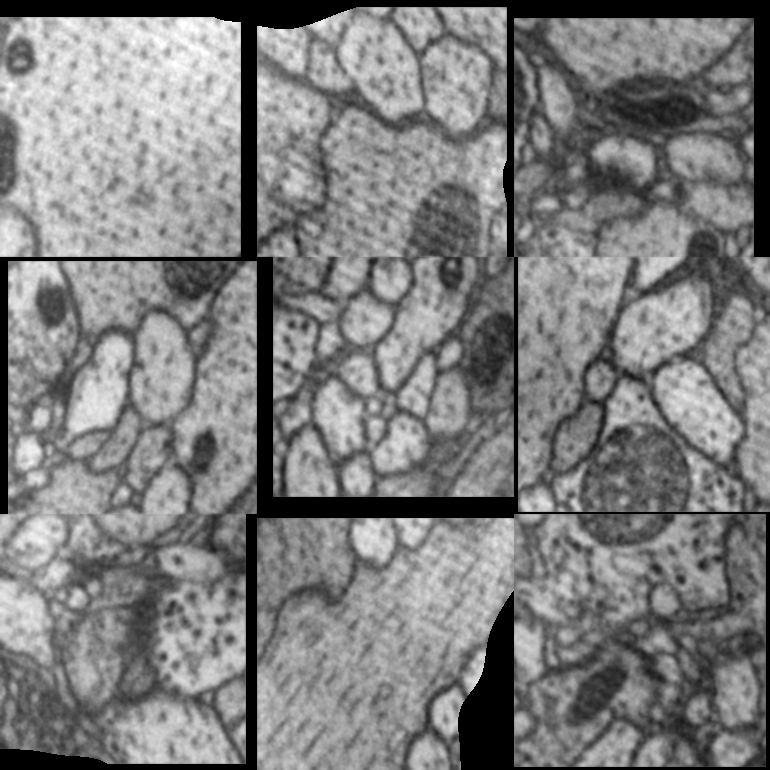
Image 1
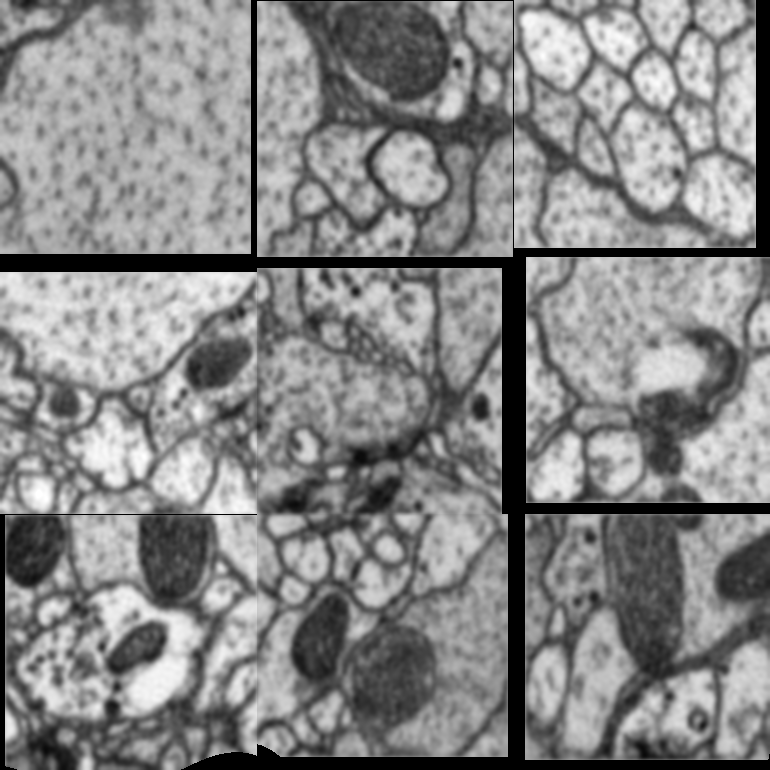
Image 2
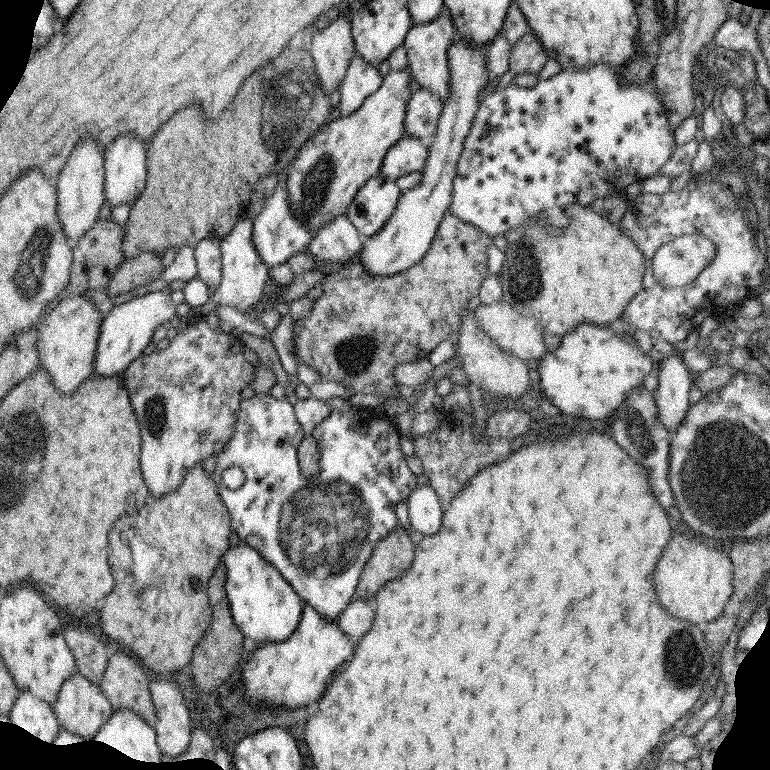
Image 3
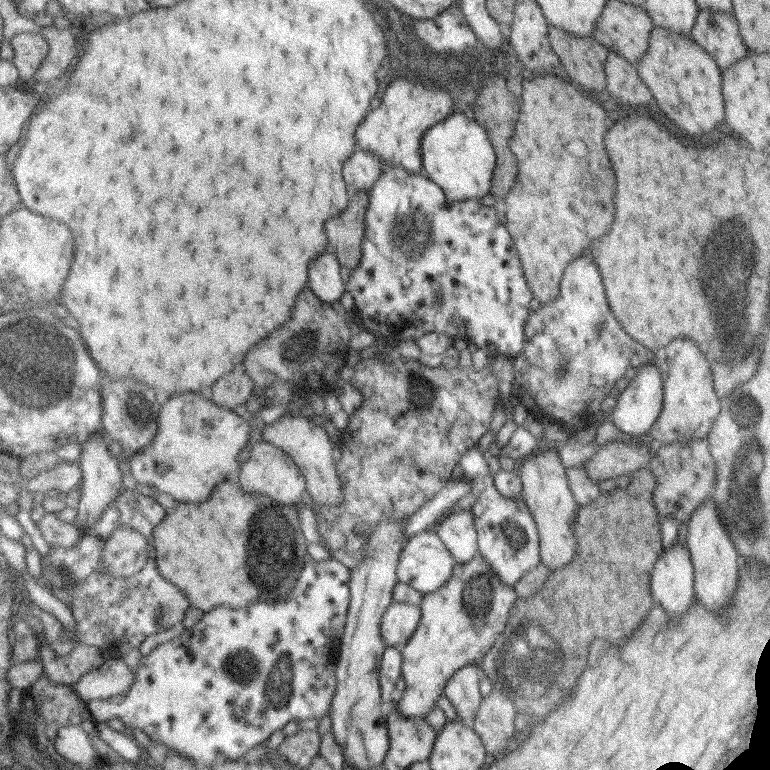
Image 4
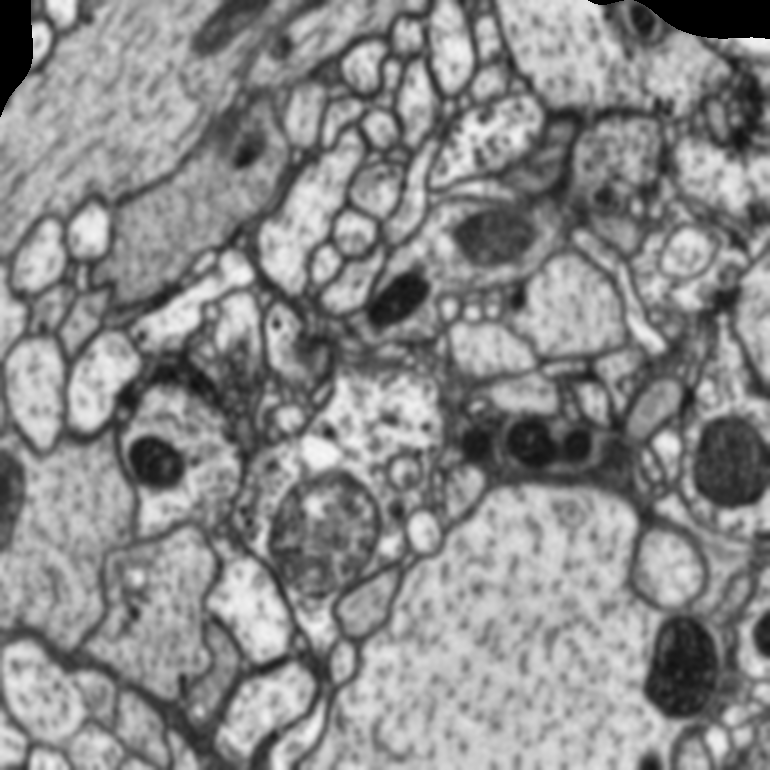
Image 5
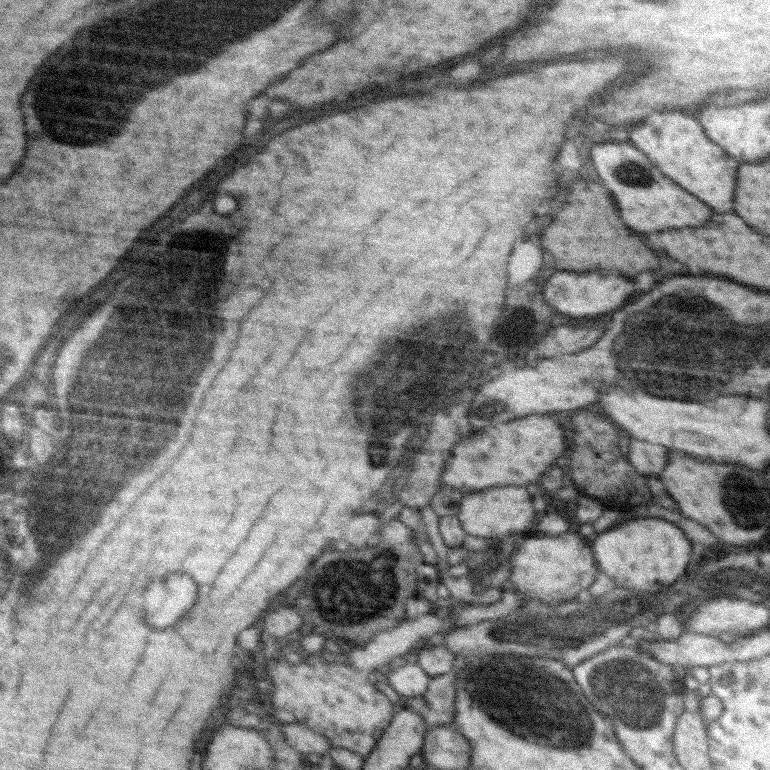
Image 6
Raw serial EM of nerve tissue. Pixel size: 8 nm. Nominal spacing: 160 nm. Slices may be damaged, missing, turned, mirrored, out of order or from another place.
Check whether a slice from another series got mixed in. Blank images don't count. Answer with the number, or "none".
6

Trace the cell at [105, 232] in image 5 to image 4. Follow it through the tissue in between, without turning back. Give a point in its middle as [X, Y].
[672, 580]

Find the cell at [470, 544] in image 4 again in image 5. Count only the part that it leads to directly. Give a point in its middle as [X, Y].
[323, 265]

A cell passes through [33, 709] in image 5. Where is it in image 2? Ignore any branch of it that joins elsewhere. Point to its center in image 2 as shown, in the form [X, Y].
[651, 162]

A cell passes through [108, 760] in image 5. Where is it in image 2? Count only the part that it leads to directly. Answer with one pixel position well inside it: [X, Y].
[604, 93]

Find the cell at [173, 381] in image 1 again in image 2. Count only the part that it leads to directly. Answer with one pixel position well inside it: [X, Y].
[616, 461]

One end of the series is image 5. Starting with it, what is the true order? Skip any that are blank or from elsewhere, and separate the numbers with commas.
5, 1, 3, 4, 2

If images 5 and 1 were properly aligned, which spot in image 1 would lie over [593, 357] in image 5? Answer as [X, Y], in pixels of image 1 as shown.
[623, 188]

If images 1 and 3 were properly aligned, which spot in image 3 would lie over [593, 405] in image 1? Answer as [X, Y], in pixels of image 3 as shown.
[352, 614]

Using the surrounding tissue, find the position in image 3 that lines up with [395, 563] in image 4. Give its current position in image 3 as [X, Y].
[408, 208]

